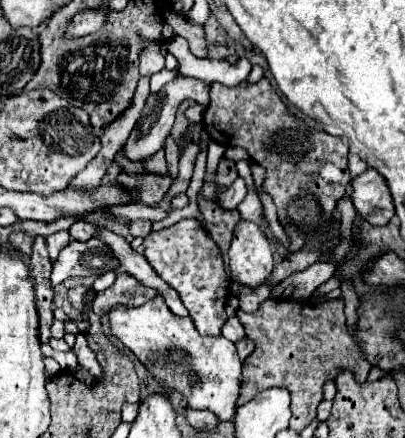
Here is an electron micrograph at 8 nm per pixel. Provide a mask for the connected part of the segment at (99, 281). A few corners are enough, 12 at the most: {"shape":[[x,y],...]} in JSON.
{"shape":[[113,271],[105,272],[94,282],[92,288],[101,292],[116,280]]}

